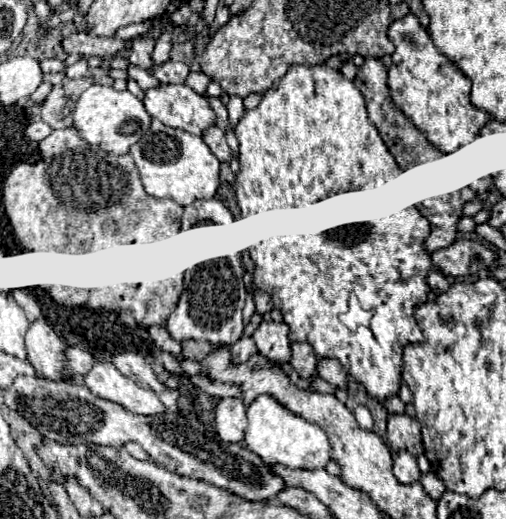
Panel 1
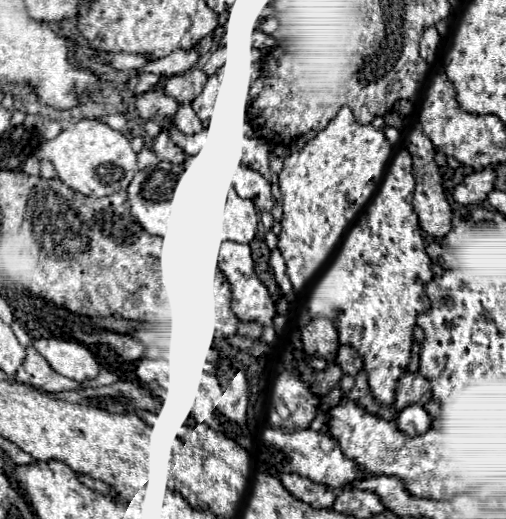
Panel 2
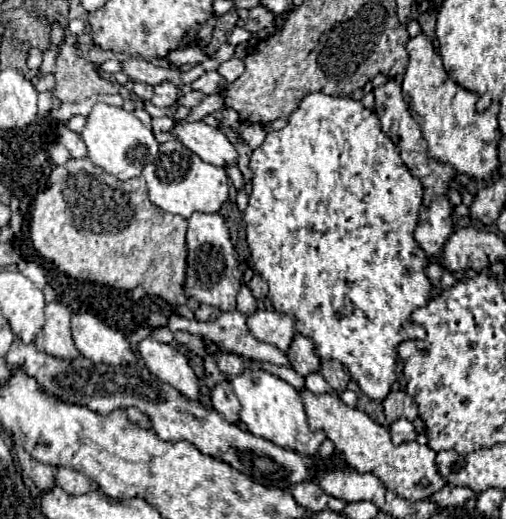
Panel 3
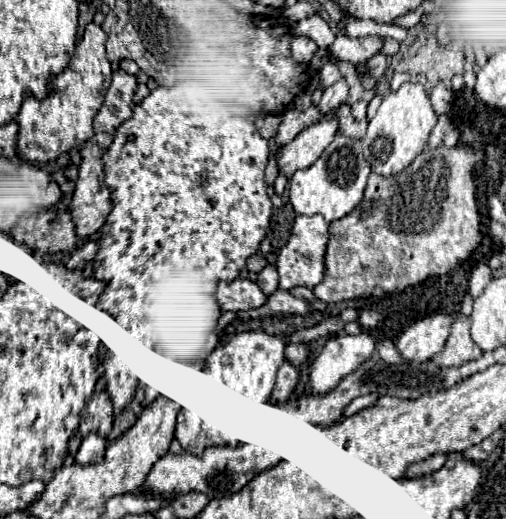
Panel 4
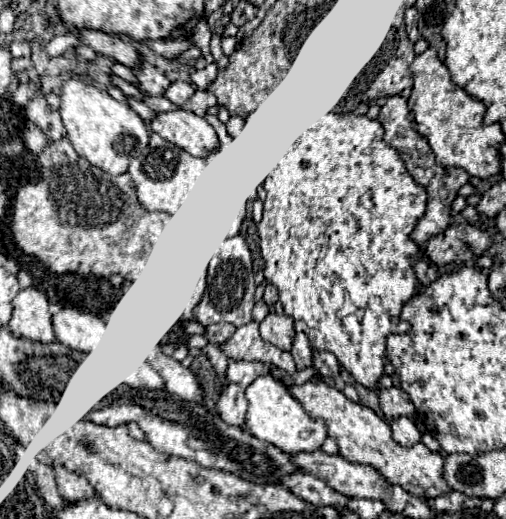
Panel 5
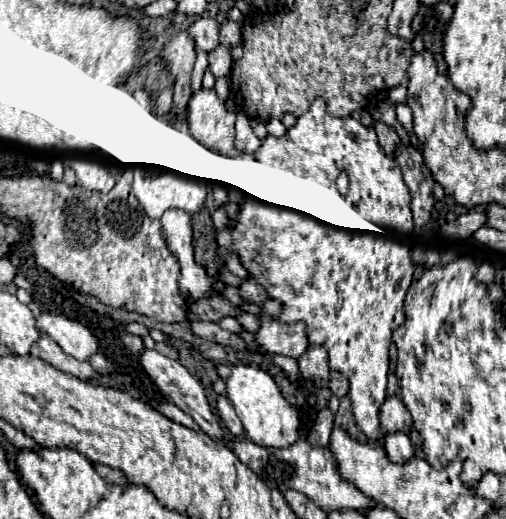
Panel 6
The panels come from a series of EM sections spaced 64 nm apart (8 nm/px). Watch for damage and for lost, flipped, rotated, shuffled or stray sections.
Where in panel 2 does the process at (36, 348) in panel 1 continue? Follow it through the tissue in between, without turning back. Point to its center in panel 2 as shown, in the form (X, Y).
(36, 372)

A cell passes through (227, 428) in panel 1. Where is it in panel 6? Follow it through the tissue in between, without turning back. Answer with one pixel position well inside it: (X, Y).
(234, 423)

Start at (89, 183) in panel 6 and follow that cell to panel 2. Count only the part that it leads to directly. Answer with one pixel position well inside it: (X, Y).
(92, 159)

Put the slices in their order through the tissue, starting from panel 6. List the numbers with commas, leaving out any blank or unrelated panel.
6, 2, 4, 3, 5, 1

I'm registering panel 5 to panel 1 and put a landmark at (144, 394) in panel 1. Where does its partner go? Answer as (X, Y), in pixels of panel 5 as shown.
(153, 375)

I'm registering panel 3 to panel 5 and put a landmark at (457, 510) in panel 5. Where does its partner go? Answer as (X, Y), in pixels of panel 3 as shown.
(441, 506)

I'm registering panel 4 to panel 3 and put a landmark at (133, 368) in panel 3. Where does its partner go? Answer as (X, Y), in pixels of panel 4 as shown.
(381, 362)

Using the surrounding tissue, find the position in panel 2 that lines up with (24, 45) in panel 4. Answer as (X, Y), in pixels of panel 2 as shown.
(494, 65)

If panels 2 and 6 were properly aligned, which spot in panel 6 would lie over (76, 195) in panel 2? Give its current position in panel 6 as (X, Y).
(94, 192)

